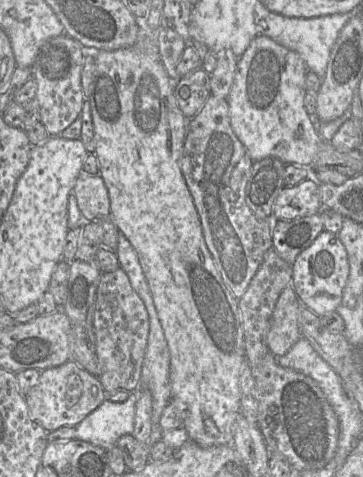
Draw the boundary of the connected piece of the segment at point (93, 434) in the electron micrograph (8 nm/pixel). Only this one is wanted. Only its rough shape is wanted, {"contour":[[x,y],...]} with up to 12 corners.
{"contour":[[137,390],[105,398],[76,426],[76,439],[108,450],[133,436]]}

